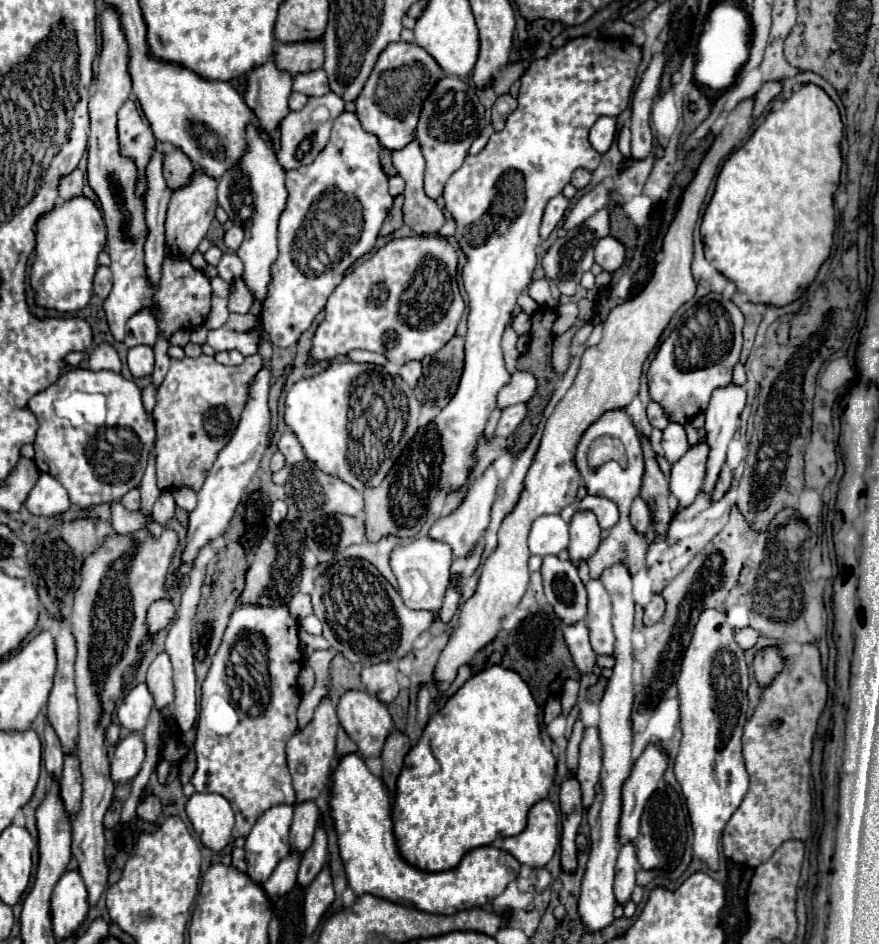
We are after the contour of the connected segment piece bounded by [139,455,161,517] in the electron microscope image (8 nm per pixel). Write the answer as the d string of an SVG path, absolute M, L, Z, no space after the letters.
M151 455L149 457L149 465L147 465L147 471L145 471L145 475L143 475L143 481L141 481L141 487L139 487L139 491L141 491L141 513L143 515L147 515L147 517L151 517L151 511L153 511L153 503L155 503L155 499L159 497L159 487L157 487L157 483L155 483L155 457Z

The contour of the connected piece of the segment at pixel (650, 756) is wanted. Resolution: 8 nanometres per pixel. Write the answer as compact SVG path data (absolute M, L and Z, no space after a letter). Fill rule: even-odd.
M647 745L635 761L629 779L623 785L623 815L619 821L619 843L633 841L639 833L639 819L651 793L657 789L669 763L669 753L661 745Z

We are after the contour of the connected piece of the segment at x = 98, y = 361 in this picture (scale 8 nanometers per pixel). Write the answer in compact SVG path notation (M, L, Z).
M107 343L99 345L91 353L89 365L91 365L91 369L111 369L111 371L119 371L121 369L121 361L119 361L117 351L111 345L107 345Z

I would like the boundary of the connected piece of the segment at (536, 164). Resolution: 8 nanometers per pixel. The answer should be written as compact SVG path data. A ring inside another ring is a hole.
M579 37L579 39L573 39L573 41L569 41L569 43L567 43L567 45L563 45L563 47L561 47L561 49L557 49L557 51L553 51L553 53L551 53L551 55L547 55L547 57L543 57L543 59L537 59L537 61L533 61L533 63L531 63L531 65L529 65L529 69L527 69L527 71L525 71L525 73L523 73L523 77L521 77L521 89L519 89L519 99L517 99L517 101L519 101L519 107L517 107L517 109L515 109L515 111L513 111L513 113L511 113L511 115L509 115L509 119L507 119L507 123L505 123L505 129L503 129L503 131L497 131L497 133L493 133L493 135L491 135L491 137L489 137L489 141L487 141L487 145L485 145L485 149L483 149L483 151L481 151L481 153L477 153L477 155L469 155L469 157L467 157L467 159L465 159L465 163L463 163L463 165L461 165L461 169L457 169L457 171L455 171L455 173L453 173L453 175L451 175L451 177L449 177L449 181L447 181L447 185L445 185L445 191L443 191L443 199L445 199L445 207L447 207L447 211L449 211L449 213L451 213L451 215L453 215L453 217L455 217L455 221L457 221L457 231L455 231L455 239L457 239L457 243L459 243L459 247L461 247L461 249L463 249L463 253L465 253L465 255L467 255L467 265L465 265L465 267L463 267L463 287L465 287L465 291L467 291L467 297L469 297L469 319L467 319L467 335L465 335L465 365L463 365L463 373L461 373L461 381L459 381L459 387L457 387L457 391L455 391L455 395L453 395L453 397L451 397L451 401L449 401L449 403L447 403L447 407L443 407L443 409L441 409L441 411L439 411L439 415L437 415L437 417L435 417L435 419L433 419L433 421L431 421L431 423L433 423L433 425L435 425L435 429L437 429L437 435L439 435L439 445L441 445L441 451L443 451L443 463L441 463L441 475L439 475L439 483L437 483L437 489L439 489L439 491L443 491L443 493L453 493L453 491L459 491L459 489L461 489L461 487L463 487L463 485L465 485L465 483L467 483L467 479L469 479L469 475L471 475L471 471L473 471L473 469L475 469L475 465L477 465L477 455L475 455L475 453L477 453L477 443L479 443L479 439L483 439L483 433L485 433L485 427L487 427L487 421L489 421L489 415L491 415L491 411L493 411L493 409L495 409L495 407L497 407L497 393L499 393L499 391L501 391L501 387L505 387L505 385L507 385L507 383L509 383L509 381L511 381L511 373L509 373L509 371L507 371L507 369L505 369L505 359L503 359L503 351L501 351L501 335L503 335L503 331L505 331L505 327L507 327L507 325L509 325L509 321L511 321L511 319L513 319L513 309L515 309L515 305L517 305L517 297L519 297L519 295L521 295L521 293L523 293L523 291L525 291L525 289L527 289L527 287L529 287L529 285L531 285L531 277L533 277L533 271L535 271L535 261L537 261L537 257L535 257L535 247L537 247L537 245L539 245L539 227L541 227L541 219L543 219L543 211L545 211L545 205L547 205L547 203L549 203L549 199L551 199L551 197L555 197L555 195L559 195L559 193L561 193L561 191L563 191L563 187L565 187L565 185L567 185L567 183L569 183L569 181L571 181L571 175L573 175L573 171L575 171L575 169L579 169L579 167L583 167L583 169L587 169L587 171L595 171L595 169L597 169L597 165L599 165L599 163L601 163L601 153L597 153L597 151L595 151L595 149L593 149L593 147L591 147L591 143L589 143L589 129L591 129L591 125L593 125L593 123L595 123L595 121L597 121L597 119L599 119L599 117L603 117L603 115L611 115L611 117L617 117L617 115L619 115L619 113L621 113L621 111L623 111L623 109L627 109L627 107L629 107L629 99L631 99L631 91L633 91L633 85L635 85L635 77L637 77L637 67L639 67L639 63L641 63L641 47L639 47L639 45L635 45L635 43L631 43L631 41L629 41L629 39L603 39L603 37ZM505 187L507 187L507 189L515 189L515 187L517 187L517 191L521 191L521 193L523 193L523 205L521 205L521 217L505 217L505 215L499 215L499 213L493 213L493 197L499 197L499 195L501 195L501 189L505 189Z

